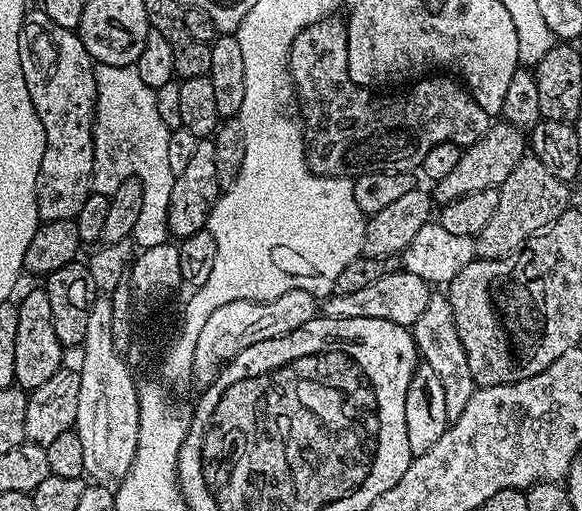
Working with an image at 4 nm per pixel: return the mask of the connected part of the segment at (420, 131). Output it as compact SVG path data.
M328 16L322 18L319 22L315 22L309 28L305 28L291 41L291 56L287 59L287 69L291 71L291 84L295 87L298 97L304 98L307 102L312 102L315 107L311 110L311 118L315 121L315 131L310 131L309 137L306 139L307 147L307 166L315 174L324 174L327 178L360 178L363 174L369 172L415 172L422 167L425 160L425 152L429 152L429 148L433 148L433 144L441 144L442 142L452 142L460 148L466 148L474 144L477 140L481 140L481 136L485 136L485 132L493 125L492 115L485 112L485 108L481 108L481 104L477 104L477 100L473 100L470 90L466 86L460 84L454 77L439 76L443 78L427 78L424 82L419 82L412 88L408 94L399 94L396 98L378 98L378 93L372 92L368 87L359 86L349 76L349 40L347 39L347 24L342 17Z

